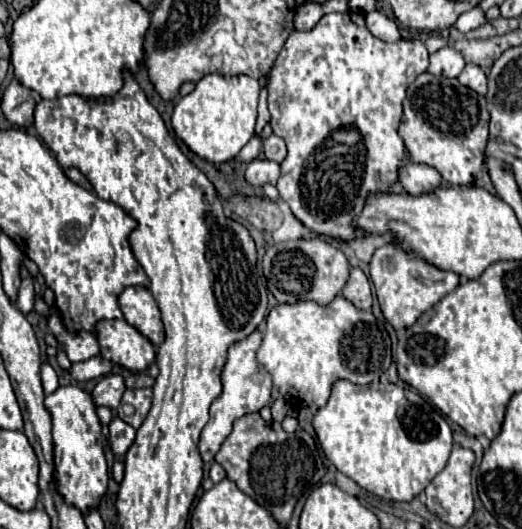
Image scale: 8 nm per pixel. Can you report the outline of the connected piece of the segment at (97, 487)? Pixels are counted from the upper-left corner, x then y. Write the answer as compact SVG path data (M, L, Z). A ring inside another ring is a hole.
M67 385L47 395L45 407L53 417L53 459L57 473L57 489L67 503L81 509L81 513L87 513L87 509L99 503L99 499L107 491L109 481L107 461L103 453L103 433L97 417L95 399L91 399L89 391L77 385Z

